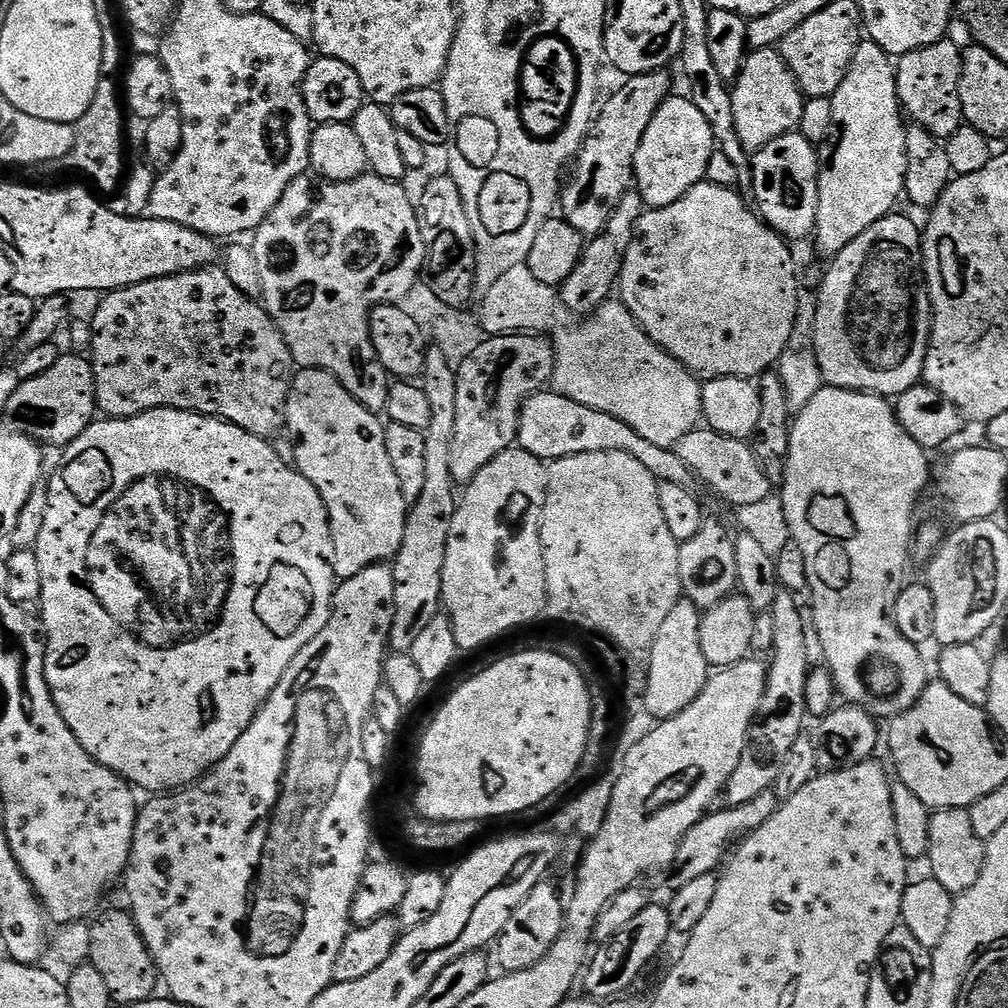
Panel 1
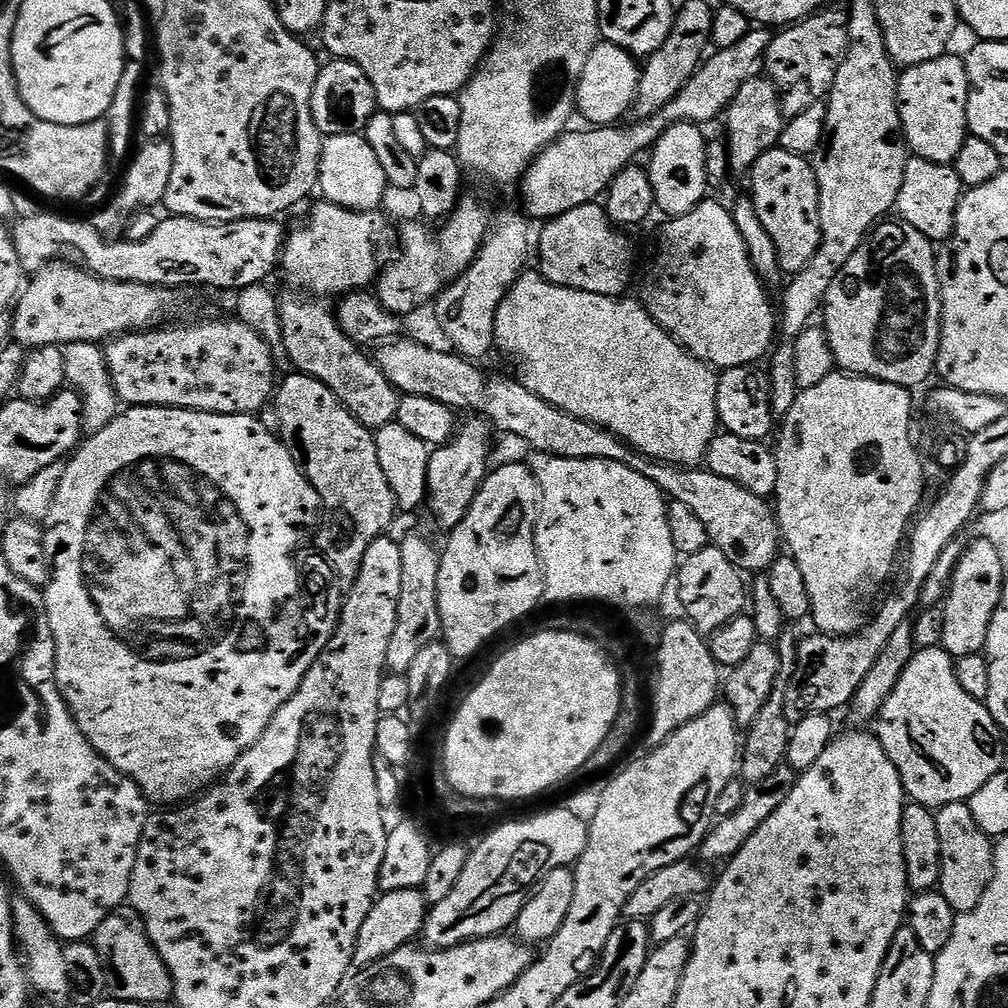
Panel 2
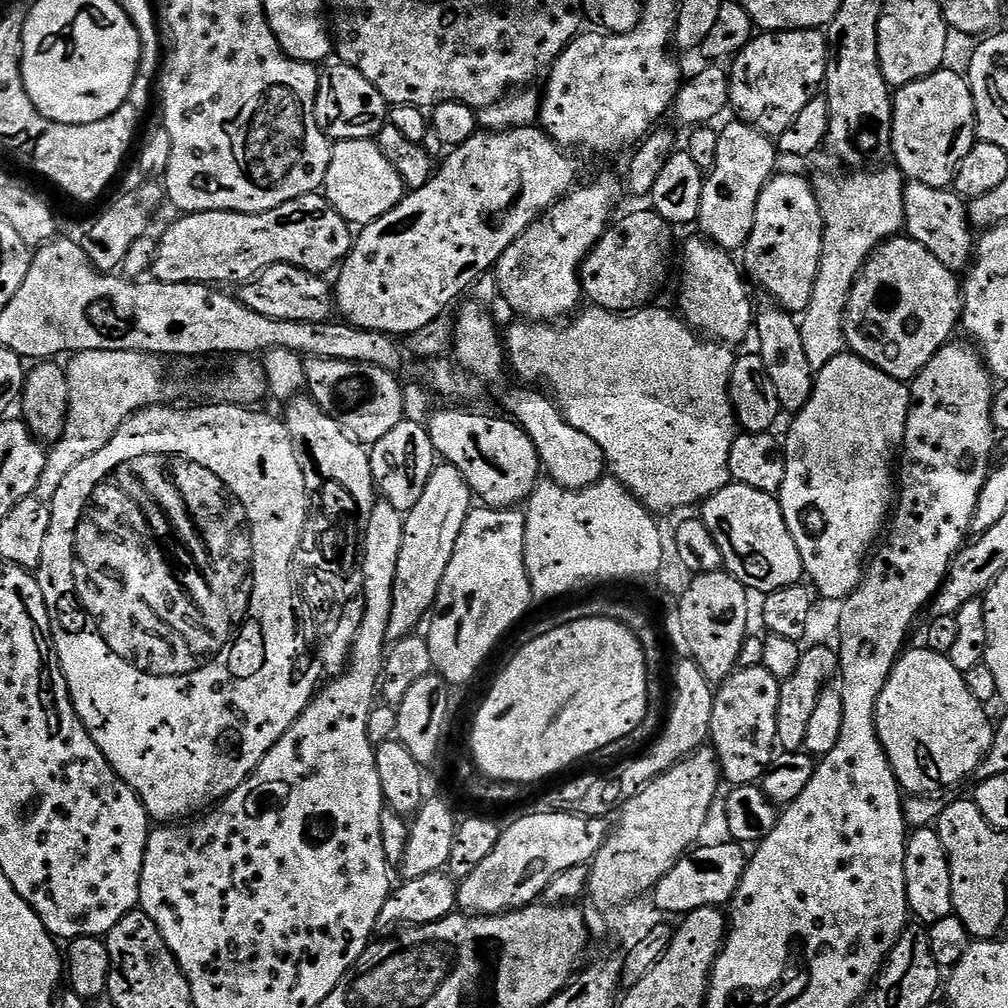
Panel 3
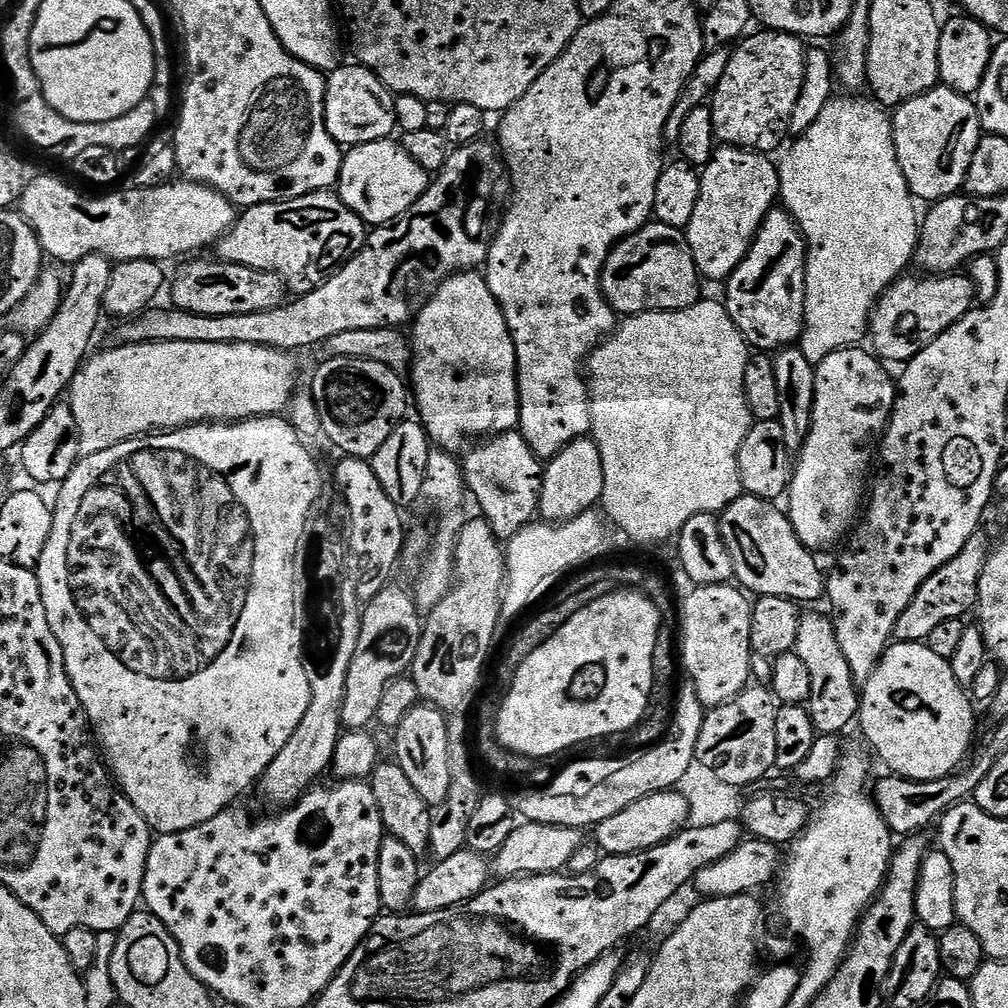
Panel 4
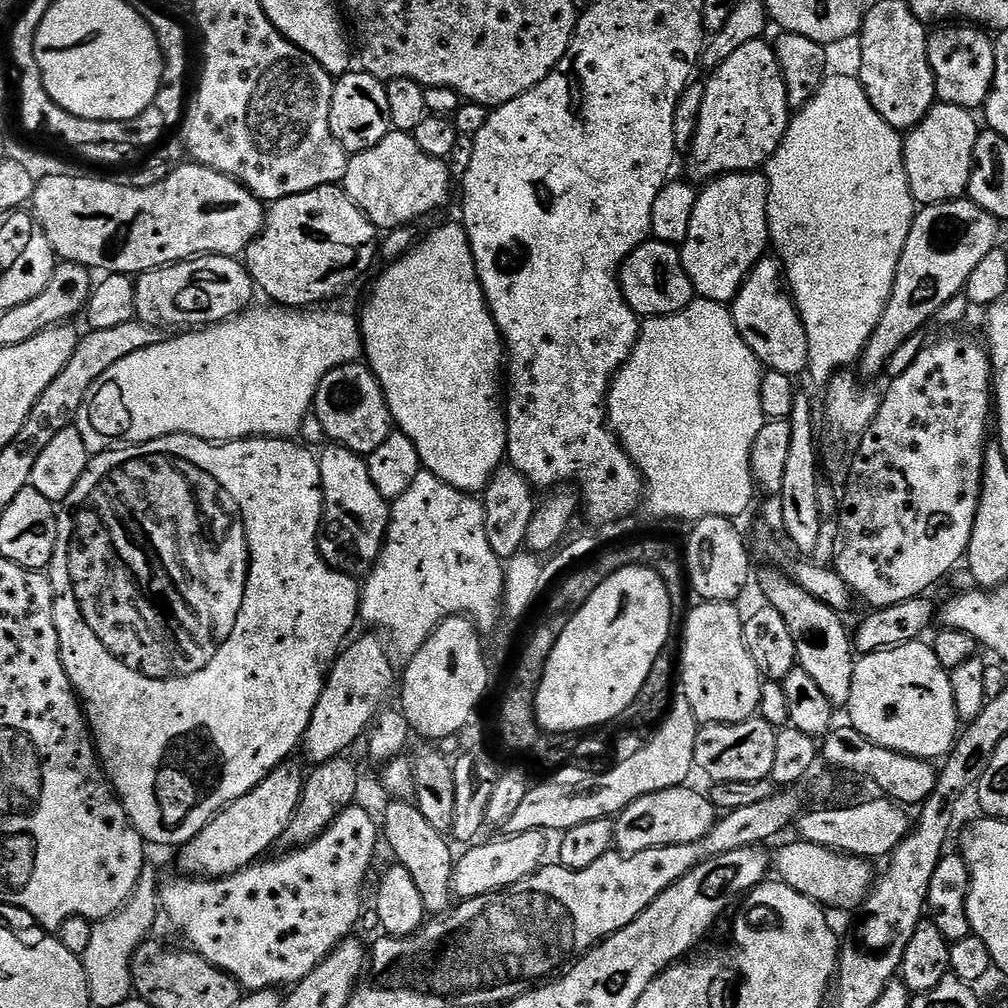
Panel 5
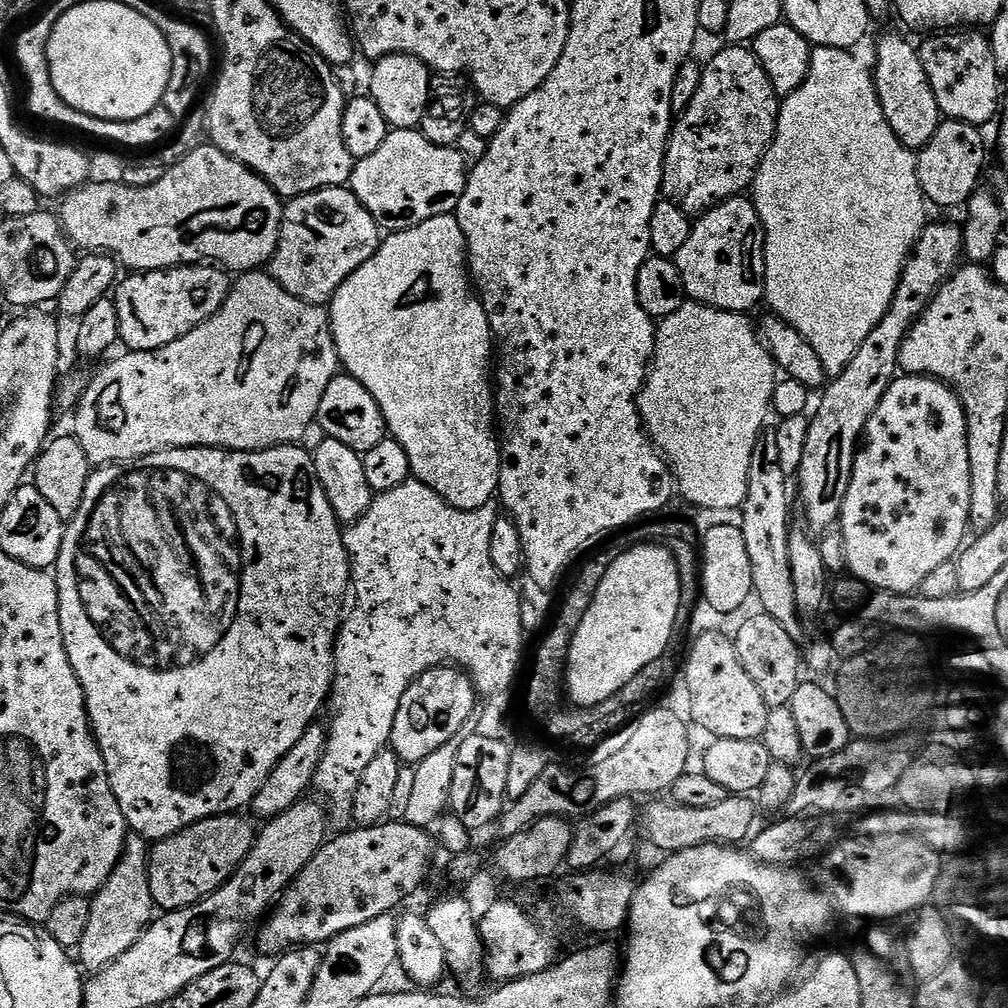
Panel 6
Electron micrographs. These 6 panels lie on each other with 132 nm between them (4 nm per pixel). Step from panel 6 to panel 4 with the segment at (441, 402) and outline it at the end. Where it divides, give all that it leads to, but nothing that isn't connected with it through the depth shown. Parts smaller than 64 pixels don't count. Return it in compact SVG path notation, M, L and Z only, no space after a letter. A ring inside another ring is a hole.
M476 270L457 272L443 280L421 304L424 305L421 308L419 305L410 324L410 396L414 401L415 415L428 431L429 441L437 449L456 454L473 438L501 436L503 432L517 431L520 423L520 395L516 377L516 351L506 326L506 318L487 279Z

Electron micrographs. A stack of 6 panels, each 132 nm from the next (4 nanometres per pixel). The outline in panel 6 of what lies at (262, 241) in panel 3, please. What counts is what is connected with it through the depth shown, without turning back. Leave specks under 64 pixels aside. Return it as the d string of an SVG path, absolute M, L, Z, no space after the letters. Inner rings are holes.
M351 187L323 188L310 194L294 196L284 204L284 217L278 246L270 261L270 274L287 292L294 294L294 298L307 304L324 306L331 301L342 282L346 282L346 278L350 278L350 274L354 274L362 262L369 260L380 249L381 239L380 225L352 193Z

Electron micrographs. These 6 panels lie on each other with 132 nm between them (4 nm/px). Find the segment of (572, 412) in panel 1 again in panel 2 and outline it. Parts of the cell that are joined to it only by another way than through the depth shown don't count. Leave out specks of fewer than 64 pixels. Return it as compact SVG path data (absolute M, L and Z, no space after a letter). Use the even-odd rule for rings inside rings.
M397 338L379 345L374 359L397 393L434 398L453 410L465 408L468 414L487 420L497 433L509 432L525 440L529 449L575 460L613 460L630 466L630 470L638 470L638 474L650 478L654 486L661 488L665 497L682 502L682 506L690 506L690 510L698 514L702 526L706 526L709 541L722 550L741 573L767 573L781 551L780 525L776 523L776 514L769 501L758 494L750 494L750 490L738 486L738 482L730 482L730 478L718 478L718 474L709 472L707 467L681 468L643 456L606 429L548 404L538 394L531 393L519 379L484 377L480 366L451 351L439 352L412 339Z

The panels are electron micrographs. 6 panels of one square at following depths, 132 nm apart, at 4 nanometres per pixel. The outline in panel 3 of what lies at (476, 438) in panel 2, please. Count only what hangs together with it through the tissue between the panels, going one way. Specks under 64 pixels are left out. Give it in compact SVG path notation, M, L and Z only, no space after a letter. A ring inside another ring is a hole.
M439 463L430 476L426 489L414 509L405 515L402 549L398 556L398 569L394 580L394 597L391 602L389 641L413 635L422 618L436 603L442 575L454 554L454 542L466 526L466 518L474 507L472 487L452 464Z

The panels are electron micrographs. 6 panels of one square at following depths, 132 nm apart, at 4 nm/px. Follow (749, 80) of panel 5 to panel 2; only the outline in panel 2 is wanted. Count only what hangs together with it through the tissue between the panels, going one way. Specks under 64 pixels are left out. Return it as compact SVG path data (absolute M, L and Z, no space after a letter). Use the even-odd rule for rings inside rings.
M817 11L808 19L777 31L764 52L762 68L768 71L765 72L767 79L780 93L780 108L785 117L802 114L802 110L814 101L824 100L834 86L838 66L842 66L842 58L848 49L848 13L824 11Z

